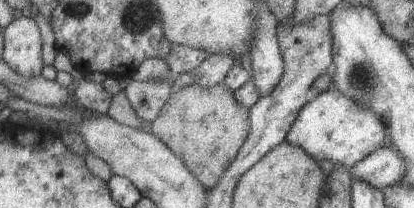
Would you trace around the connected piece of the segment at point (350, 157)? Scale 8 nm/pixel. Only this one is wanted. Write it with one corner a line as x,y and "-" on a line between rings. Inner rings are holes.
329,87
318,96
311,97
300,109
285,141
300,147
316,161
328,160
349,170
370,153
382,148
386,137
385,124
370,108
360,106
337,88

